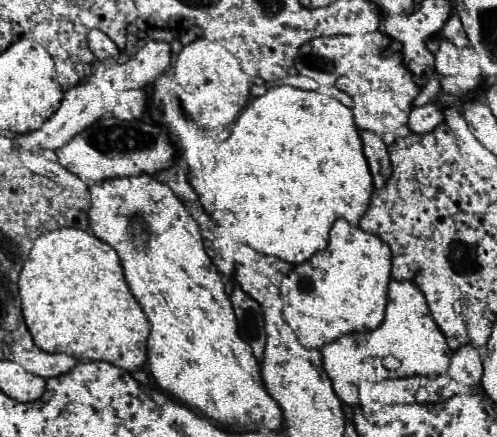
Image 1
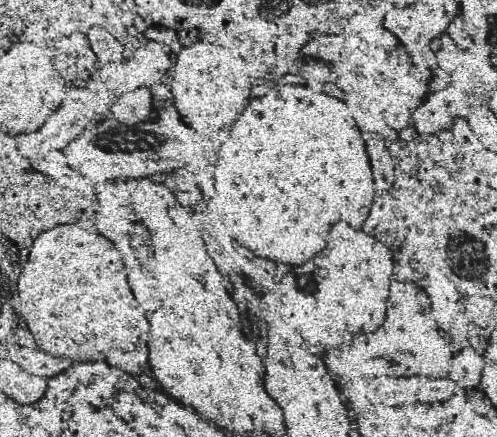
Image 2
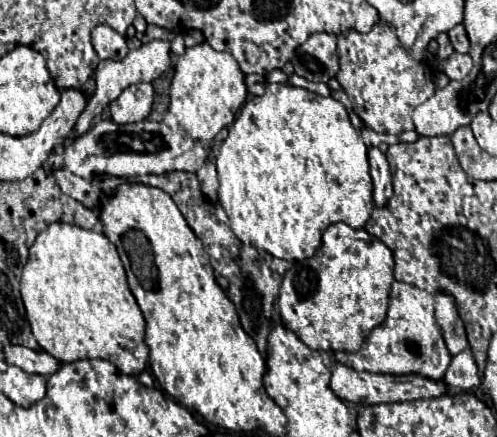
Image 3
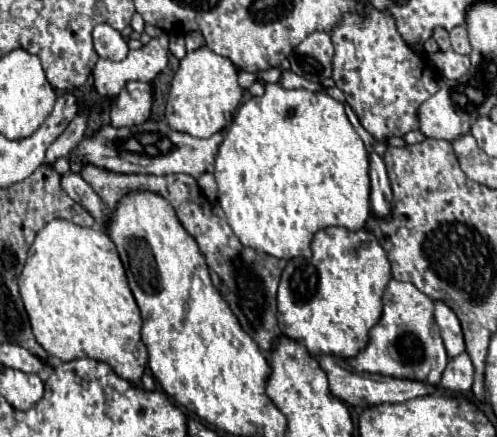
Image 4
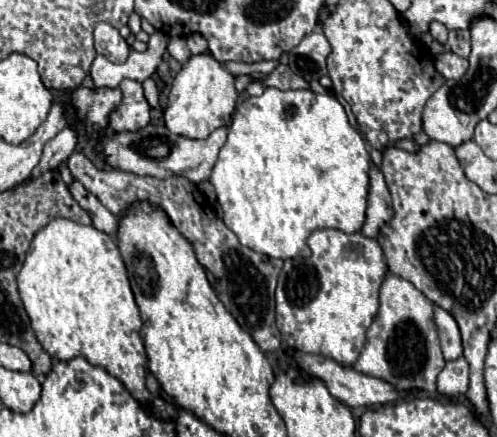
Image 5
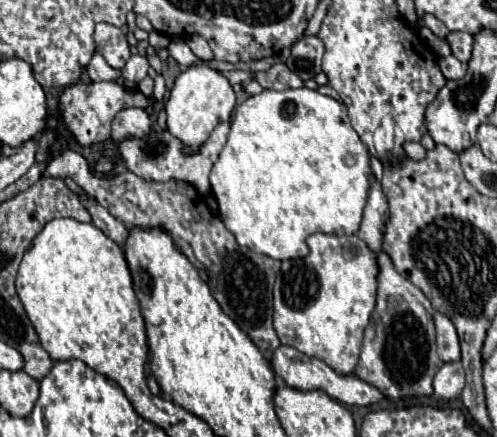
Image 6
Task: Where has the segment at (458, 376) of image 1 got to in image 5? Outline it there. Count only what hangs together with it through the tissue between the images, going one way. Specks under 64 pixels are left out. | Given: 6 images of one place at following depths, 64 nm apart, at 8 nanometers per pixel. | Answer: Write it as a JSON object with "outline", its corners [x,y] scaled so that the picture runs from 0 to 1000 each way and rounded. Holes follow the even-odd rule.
{"outline":[[[922,819],[922,824],[897,828],[897,838],[889,842],[889,851],[877,870],[877,888],[893,906],[934,902],[942,892],[942,833],[938,833],[938,824]]]}

